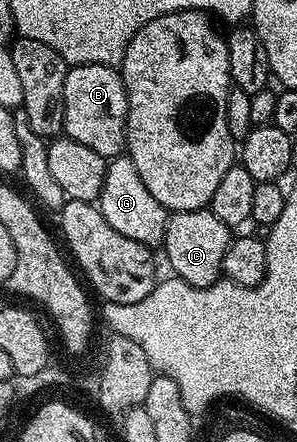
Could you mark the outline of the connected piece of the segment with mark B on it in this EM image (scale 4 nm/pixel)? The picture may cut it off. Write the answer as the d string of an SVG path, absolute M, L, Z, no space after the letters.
M75 64L70 67L63 82L64 135L82 146L95 150L95 154L112 158L122 155L125 147L127 122L127 90L116 67L107 64Z

